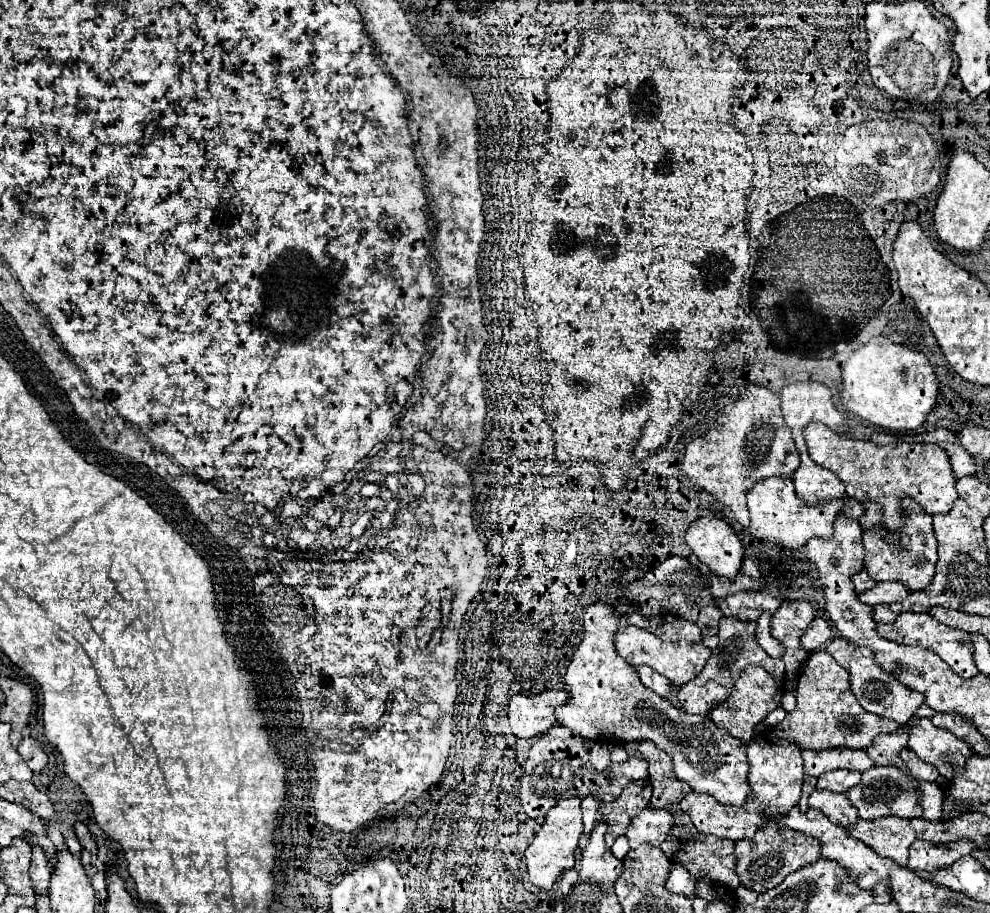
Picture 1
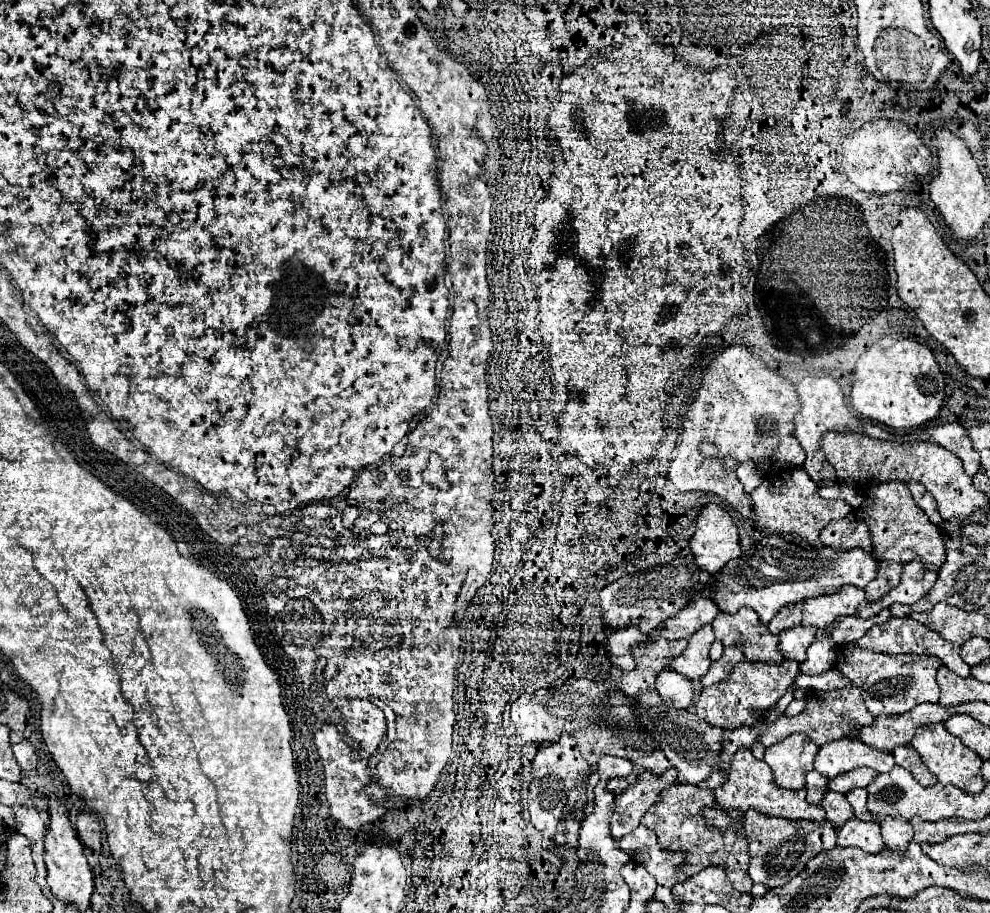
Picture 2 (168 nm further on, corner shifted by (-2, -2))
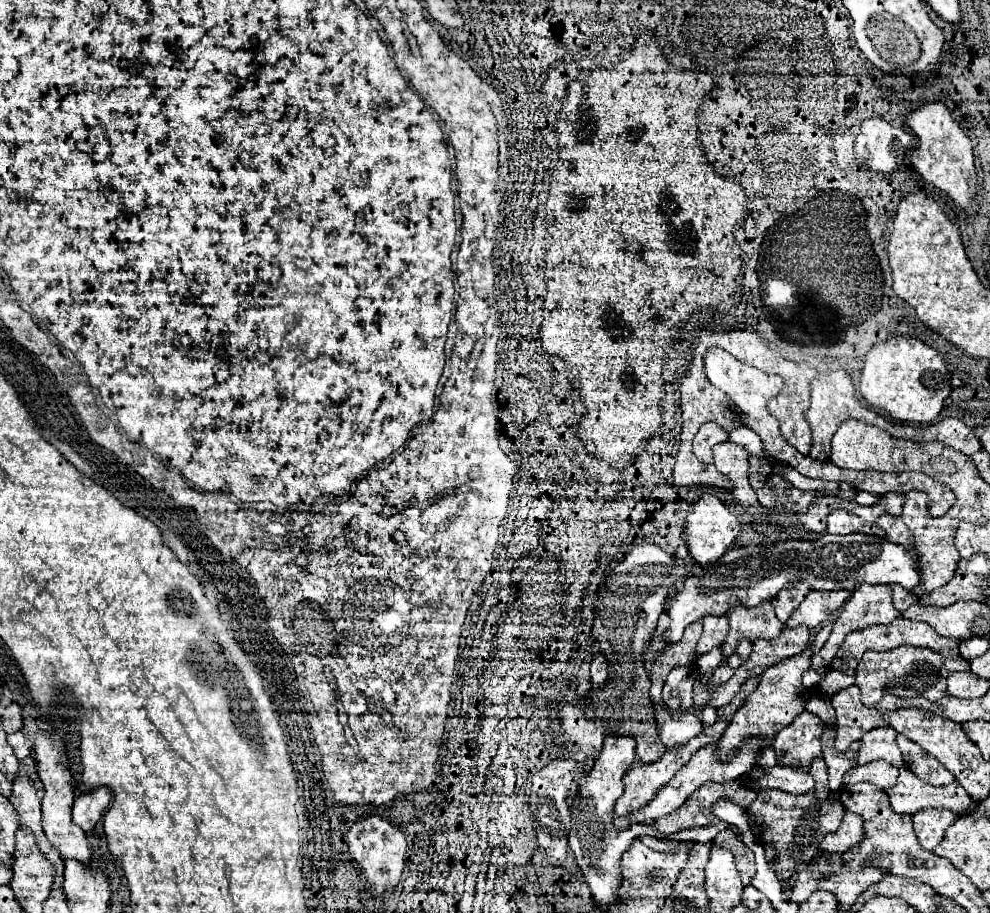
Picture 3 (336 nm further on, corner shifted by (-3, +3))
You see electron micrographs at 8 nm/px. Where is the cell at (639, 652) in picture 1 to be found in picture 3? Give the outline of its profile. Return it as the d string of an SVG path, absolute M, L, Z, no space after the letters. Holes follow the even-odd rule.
M706 615L702 619L702 635L696 645L696 659L704 653L708 653L712 647L720 647L728 635L728 617L726 615Z

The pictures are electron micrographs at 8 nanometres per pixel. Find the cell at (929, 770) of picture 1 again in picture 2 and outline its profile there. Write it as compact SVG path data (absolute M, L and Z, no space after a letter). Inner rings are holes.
M907 744L907 746L897 746L897 748L893 750L893 756L895 756L895 762L897 762L901 768L909 770L909 772L913 774L913 778L915 778L921 786L933 786L933 784L937 784L937 776L929 772L929 768L923 764L919 752L917 752L911 744Z

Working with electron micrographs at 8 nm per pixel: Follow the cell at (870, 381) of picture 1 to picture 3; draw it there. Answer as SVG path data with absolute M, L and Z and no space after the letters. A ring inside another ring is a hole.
M892 335L876 343L864 361L860 377L860 395L872 407L906 423L930 423L950 395L950 375L942 357L924 341L906 335Z

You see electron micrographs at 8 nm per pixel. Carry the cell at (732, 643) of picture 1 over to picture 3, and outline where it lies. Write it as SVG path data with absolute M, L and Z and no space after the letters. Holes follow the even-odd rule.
M770 601L760 603L756 607L738 605L730 611L728 619L730 619L730 631L722 645L724 659L728 659L734 653L740 639L750 639L750 641L758 637L774 639L784 629L784 625L776 619L774 605Z

